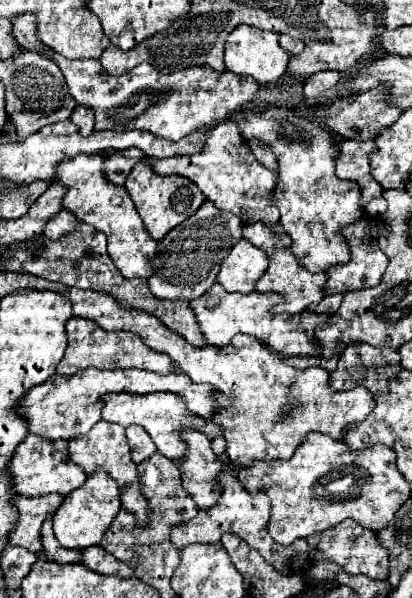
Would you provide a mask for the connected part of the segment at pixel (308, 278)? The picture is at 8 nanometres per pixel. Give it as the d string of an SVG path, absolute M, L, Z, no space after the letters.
M280 222L276 224L246 224L242 228L242 234L246 240L250 240L254 246L258 246L260 250L266 252L268 256L268 270L262 274L262 278L256 282L256 292L276 292L282 296L282 302L276 304L272 308L272 312L286 312L286 314L300 314L304 308L308 308L310 304L318 304L324 298L324 284L326 284L326 274L318 272L318 274L310 274L308 270L302 270L302 266L298 266L298 260L294 258L294 254L290 252L290 238L284 232Z

